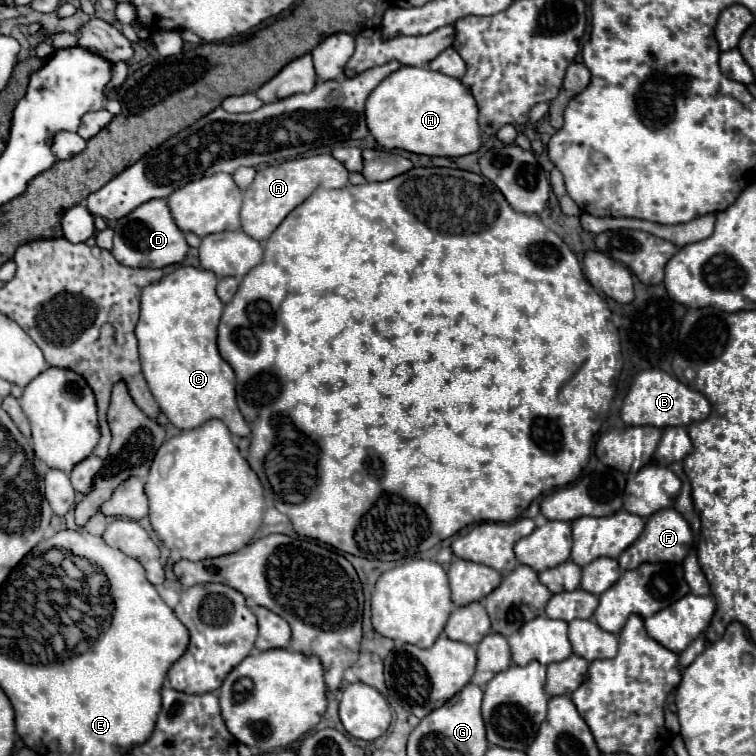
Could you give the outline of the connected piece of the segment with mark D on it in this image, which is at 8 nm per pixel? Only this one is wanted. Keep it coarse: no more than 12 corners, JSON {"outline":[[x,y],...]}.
{"outline":[[168,200],[140,204],[114,226],[122,266],[164,268],[188,252]]}

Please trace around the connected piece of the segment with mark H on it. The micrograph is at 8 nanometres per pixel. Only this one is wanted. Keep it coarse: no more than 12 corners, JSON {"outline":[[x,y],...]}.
{"outline":[[402,66],[366,100],[384,148],[464,156],[478,106],[452,76]]}

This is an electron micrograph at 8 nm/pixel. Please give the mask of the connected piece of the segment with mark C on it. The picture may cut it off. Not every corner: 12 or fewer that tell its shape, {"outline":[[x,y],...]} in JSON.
{"outline":[[210,270],[142,290],[142,372],[180,430],[250,436]]}

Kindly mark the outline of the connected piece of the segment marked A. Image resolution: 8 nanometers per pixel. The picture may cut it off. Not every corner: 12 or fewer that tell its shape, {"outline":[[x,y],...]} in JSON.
{"outline":[[332,154],[258,170],[242,230],[262,242],[318,186],[344,188]]}

